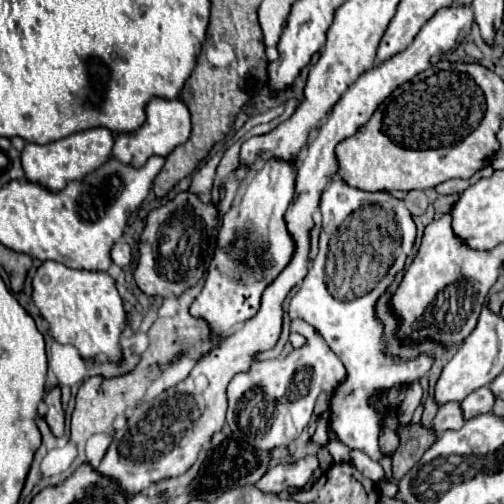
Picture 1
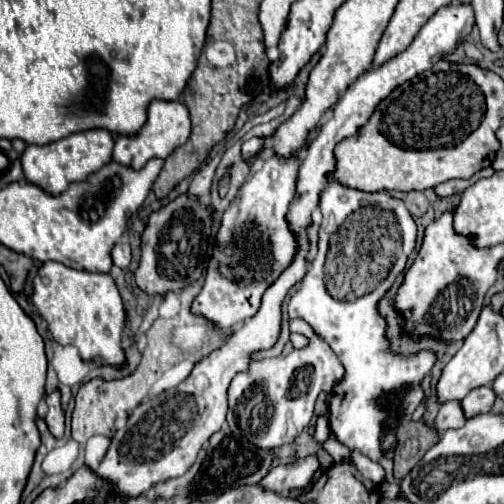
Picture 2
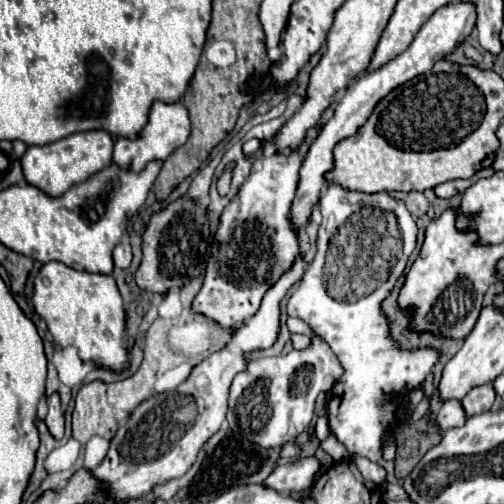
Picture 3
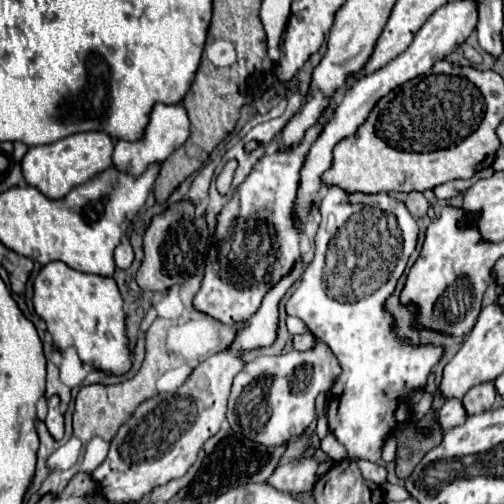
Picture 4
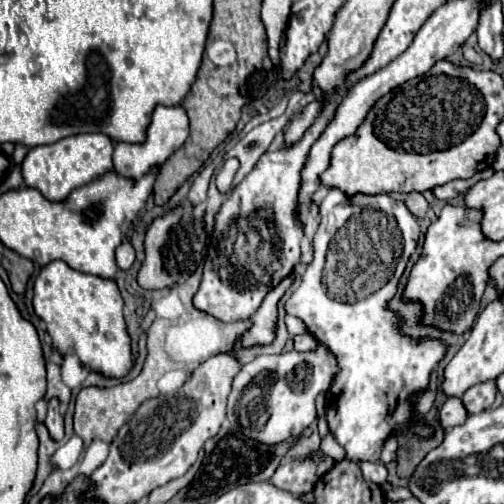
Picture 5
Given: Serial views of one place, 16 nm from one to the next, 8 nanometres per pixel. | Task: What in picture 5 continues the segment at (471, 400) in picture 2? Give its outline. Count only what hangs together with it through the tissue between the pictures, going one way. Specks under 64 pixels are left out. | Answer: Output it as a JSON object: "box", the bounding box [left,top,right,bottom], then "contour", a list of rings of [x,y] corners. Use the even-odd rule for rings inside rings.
{"box":[462,380,496,414],"contour":[[[490,380],[490,382],[482,382],[482,384],[472,386],[462,396],[462,402],[464,402],[468,414],[476,414],[476,412],[488,410],[494,404],[494,398],[496,398],[496,384],[494,384],[494,380]]]}

